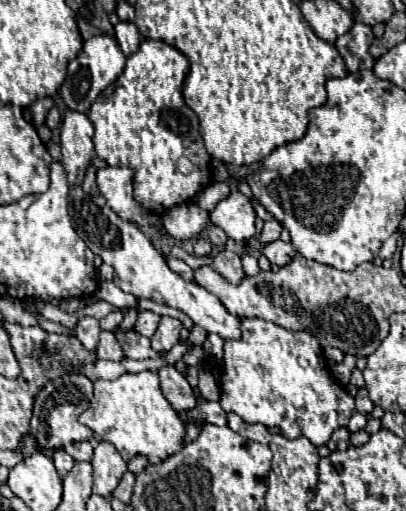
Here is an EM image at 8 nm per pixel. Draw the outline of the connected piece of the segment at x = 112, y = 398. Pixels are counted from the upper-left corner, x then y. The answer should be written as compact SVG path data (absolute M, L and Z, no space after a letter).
M154 371L124 373L114 381L98 379L94 383L94 399L80 415L80 423L90 427L98 439L110 441L124 461L144 455L148 457L150 465L158 465L170 455L178 453L186 435L186 423L162 395L158 375Z

